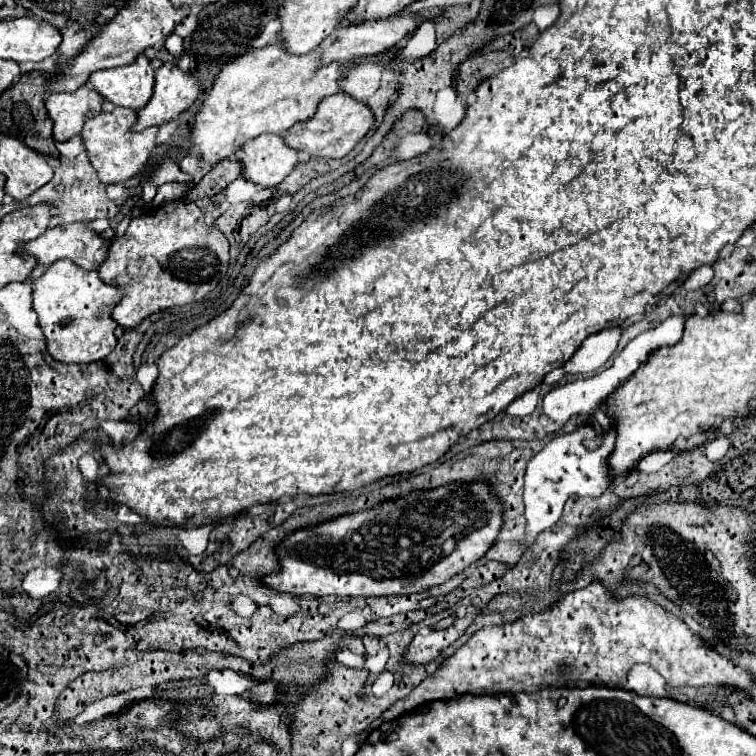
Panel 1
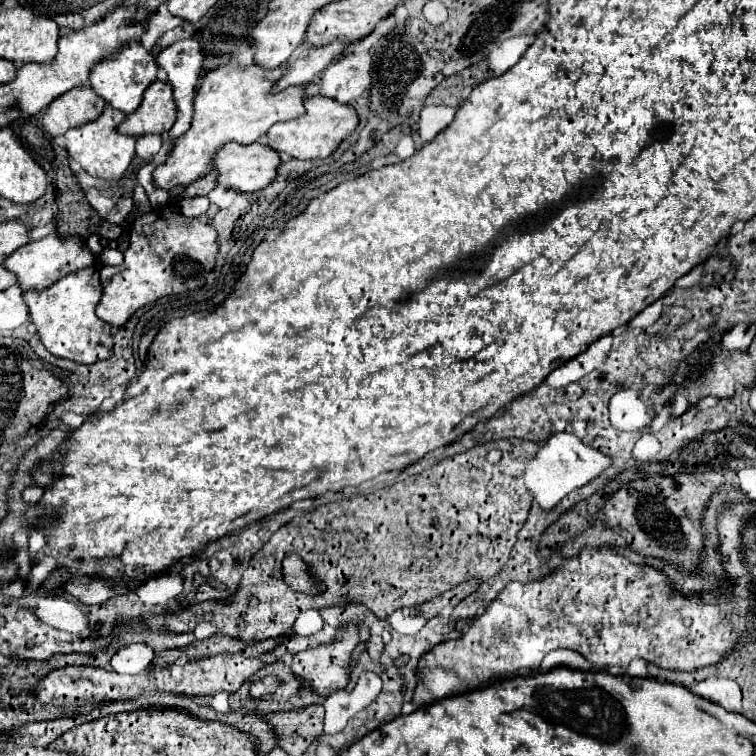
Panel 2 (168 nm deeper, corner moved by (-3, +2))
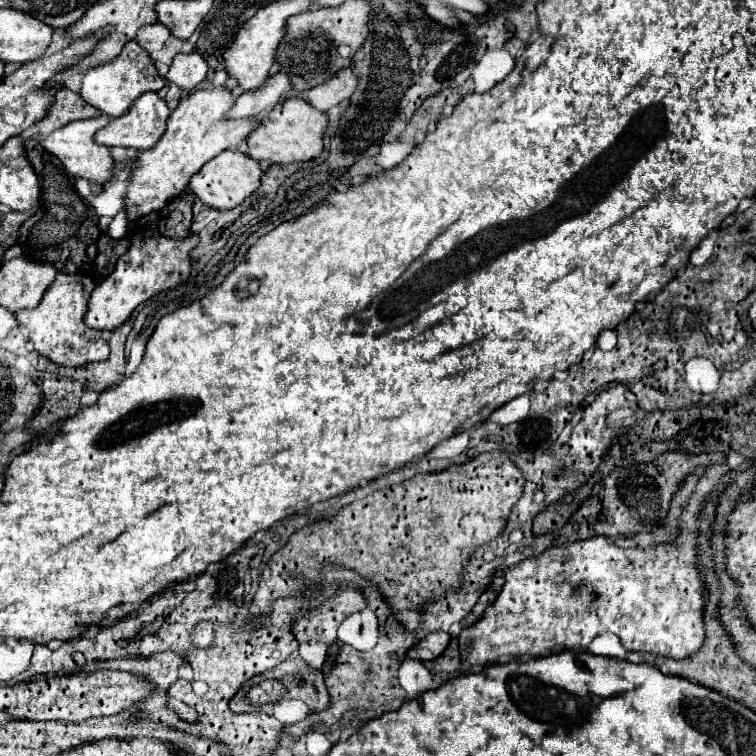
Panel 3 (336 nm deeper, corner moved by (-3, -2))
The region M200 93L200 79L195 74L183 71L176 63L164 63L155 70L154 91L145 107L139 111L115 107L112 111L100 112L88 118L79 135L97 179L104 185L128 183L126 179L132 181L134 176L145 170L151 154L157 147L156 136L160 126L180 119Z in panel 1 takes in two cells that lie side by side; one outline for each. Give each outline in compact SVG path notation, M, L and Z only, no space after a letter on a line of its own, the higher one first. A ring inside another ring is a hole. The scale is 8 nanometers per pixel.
M164 63L163 66L155 70L154 91L148 104L137 111L137 121L131 131L139 132L146 128L160 128L162 124L180 119L183 113L186 113L188 108L197 100L200 93L200 79L195 74L183 71L176 63Z
M115 107L109 112L100 112L84 122L80 130L82 143L86 147L89 164L95 170L97 179L104 185L128 183L133 177L145 170L147 162L156 145L159 128L146 128L133 132L131 128L137 121L137 111L126 107Z

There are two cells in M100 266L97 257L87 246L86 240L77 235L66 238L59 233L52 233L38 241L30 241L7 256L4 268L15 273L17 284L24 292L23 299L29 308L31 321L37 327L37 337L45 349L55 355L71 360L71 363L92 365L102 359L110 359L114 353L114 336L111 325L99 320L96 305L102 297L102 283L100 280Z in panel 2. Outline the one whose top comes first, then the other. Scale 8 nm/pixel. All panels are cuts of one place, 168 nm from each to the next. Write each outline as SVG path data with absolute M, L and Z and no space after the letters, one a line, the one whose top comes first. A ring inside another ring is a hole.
M55 232L38 241L30 241L16 249L5 259L4 268L15 273L17 284L20 285L23 292L26 292L28 289L50 288L61 277L85 269L85 267L91 267L96 263L98 263L97 257L87 246L86 240L77 235L66 238Z
M96 263L69 273L55 281L50 288L28 289L24 292L23 299L29 308L31 321L37 327L38 339L49 353L69 359L75 365L92 365L102 359L110 359L111 353L114 353L111 325L99 320L96 314L96 305L102 297L100 266Z

